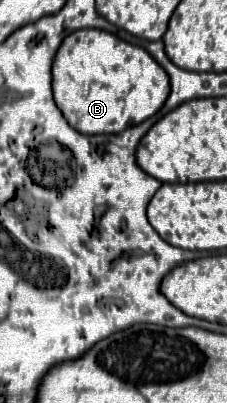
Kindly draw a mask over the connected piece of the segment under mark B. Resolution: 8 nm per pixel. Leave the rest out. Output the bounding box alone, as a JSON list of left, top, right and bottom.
[52,29,168,135]

